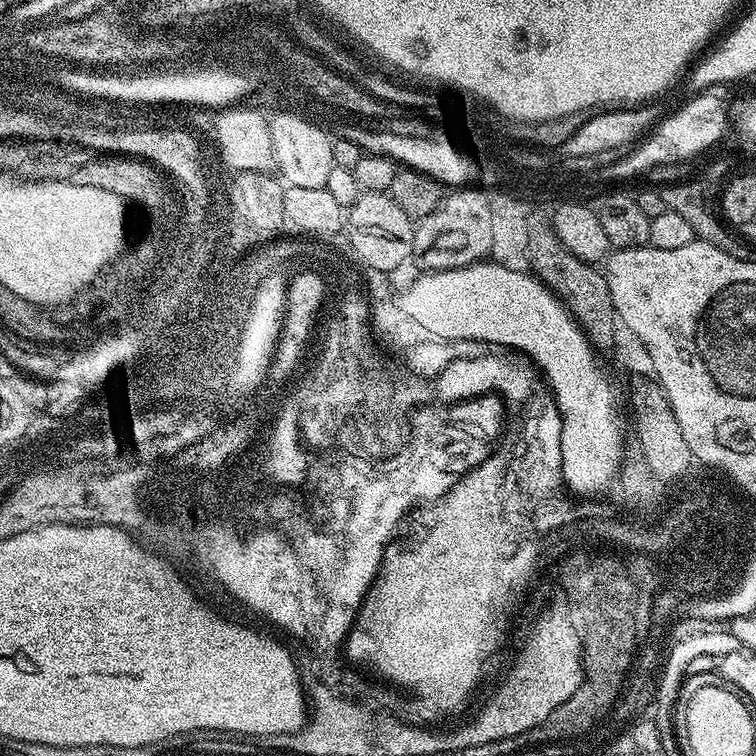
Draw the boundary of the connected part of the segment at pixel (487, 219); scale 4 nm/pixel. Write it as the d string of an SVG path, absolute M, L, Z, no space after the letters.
M465 187L455 189L441 199L435 210L419 219L413 227L412 255L421 271L444 271L446 269L464 268L466 265L483 261L490 253L492 246L492 215L490 213L490 199L487 193L482 193L478 188Z

